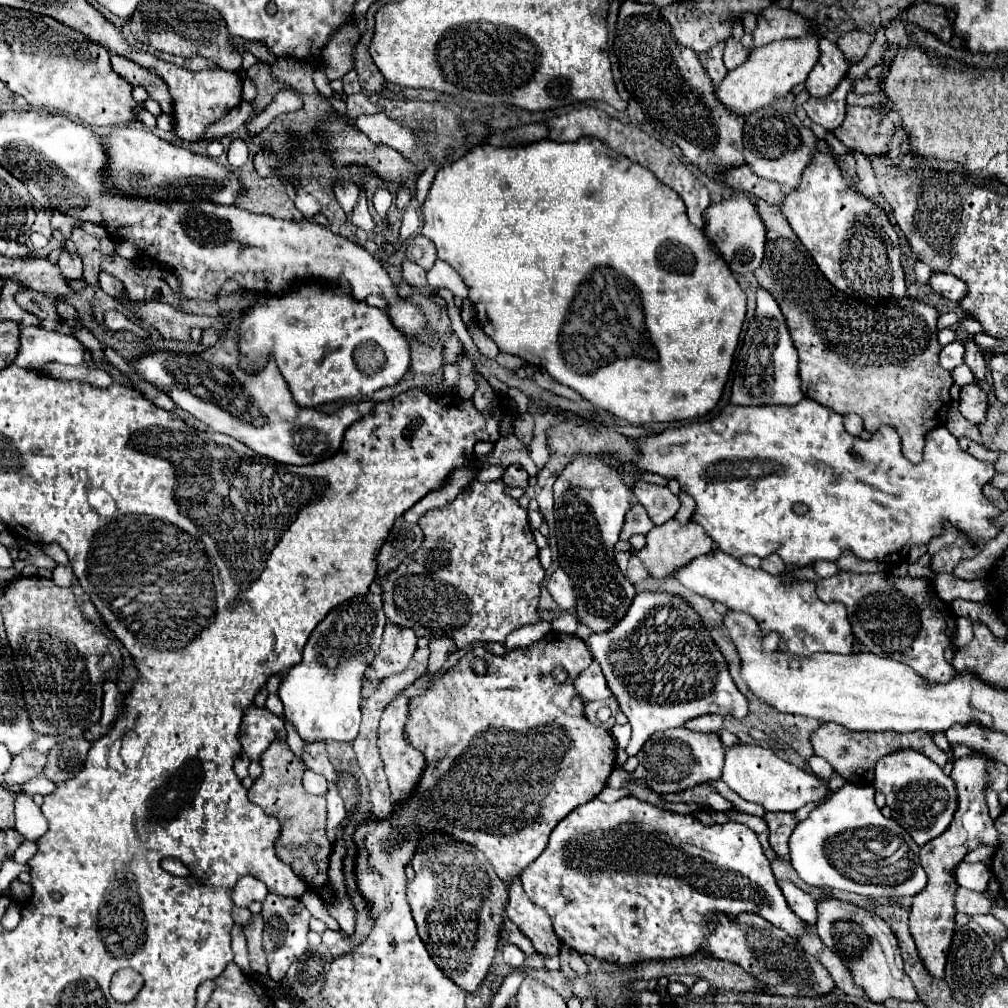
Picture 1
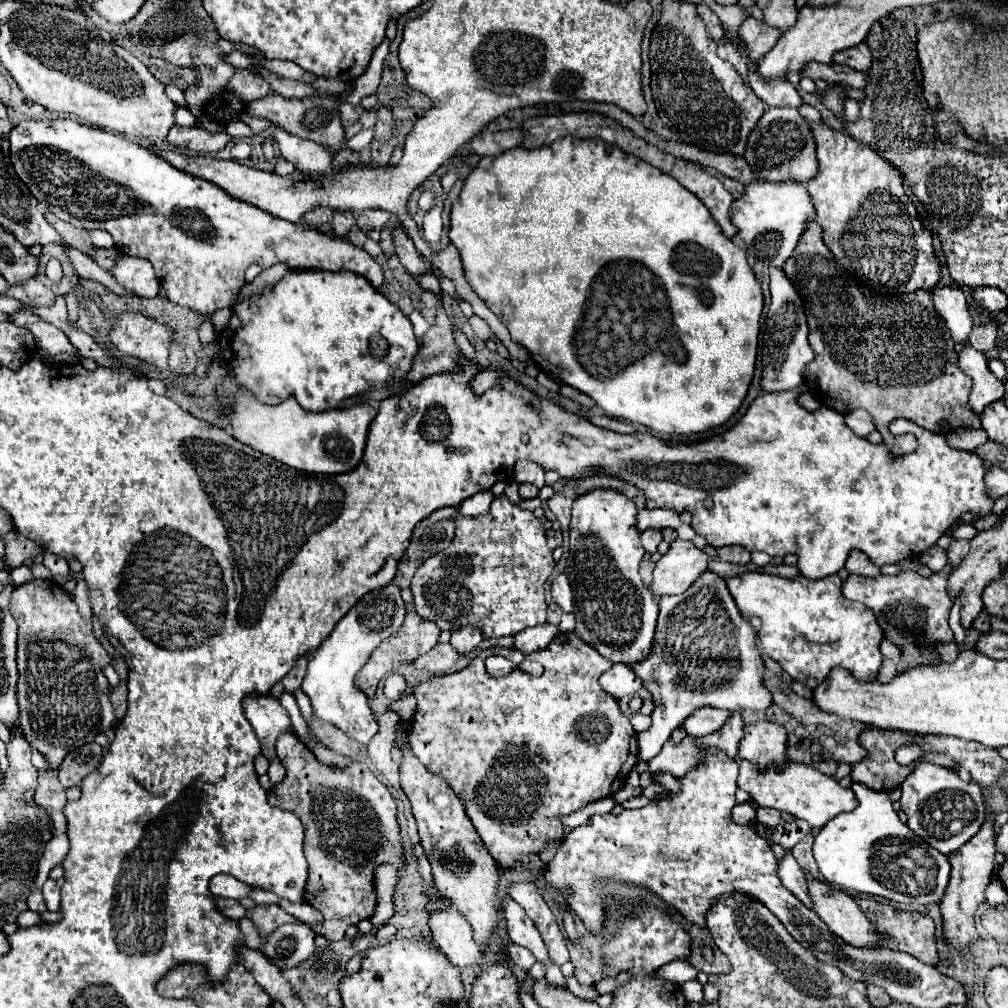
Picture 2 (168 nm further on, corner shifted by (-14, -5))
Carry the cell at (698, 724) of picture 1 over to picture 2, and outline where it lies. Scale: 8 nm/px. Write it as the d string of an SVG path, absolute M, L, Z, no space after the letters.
M698 708L696 712L692 712L692 716L688 716L688 720L684 720L684 730L692 736L692 738L702 738L708 736L716 730L722 728L722 724L728 720L730 712L728 710L720 710L720 708Z

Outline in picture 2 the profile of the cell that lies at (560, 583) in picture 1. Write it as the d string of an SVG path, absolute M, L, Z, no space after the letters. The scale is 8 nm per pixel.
M560 574L552 580L552 598L554 602L564 610L564 612L572 612L572 590L568 584L566 574Z

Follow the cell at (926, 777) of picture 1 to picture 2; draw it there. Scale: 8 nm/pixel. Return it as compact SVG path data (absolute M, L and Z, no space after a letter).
M920 762L902 784L902 812L908 816L908 828L942 854L952 854L964 846L986 820L986 806L976 782L964 782L960 776L942 766Z

